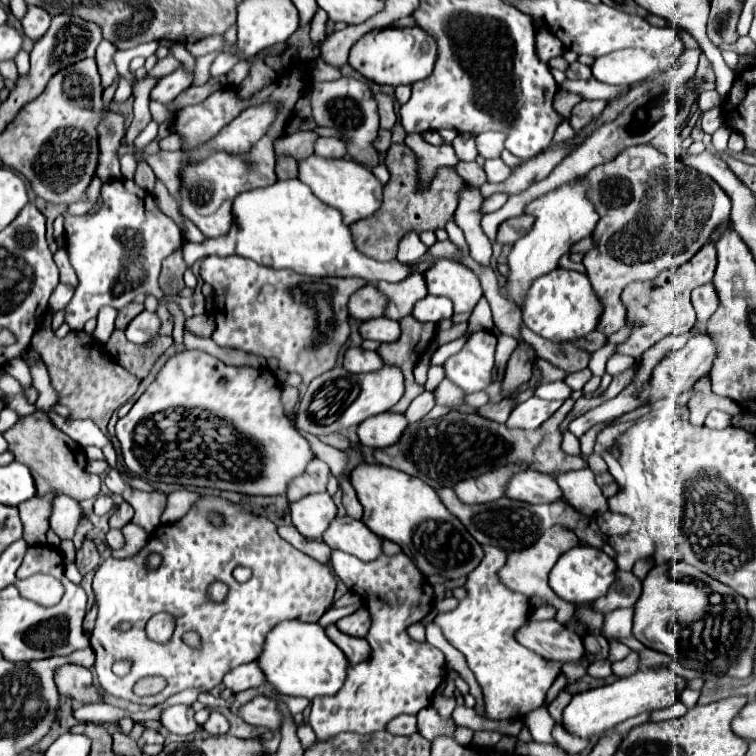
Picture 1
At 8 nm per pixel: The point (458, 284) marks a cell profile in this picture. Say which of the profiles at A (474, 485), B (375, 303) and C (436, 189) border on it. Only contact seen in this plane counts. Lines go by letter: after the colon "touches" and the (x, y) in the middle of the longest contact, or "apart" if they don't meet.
A: apart
B: apart
C: apart

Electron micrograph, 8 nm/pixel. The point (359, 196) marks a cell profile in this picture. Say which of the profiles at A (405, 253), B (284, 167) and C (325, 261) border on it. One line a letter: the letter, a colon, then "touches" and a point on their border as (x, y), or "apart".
A: apart
B: touches (297, 168)
C: touches (322, 201)

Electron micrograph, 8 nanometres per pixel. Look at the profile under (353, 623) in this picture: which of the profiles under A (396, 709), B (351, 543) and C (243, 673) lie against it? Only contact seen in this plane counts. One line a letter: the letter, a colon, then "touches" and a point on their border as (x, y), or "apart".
A: touches (369, 620)
B: apart
C: apart

